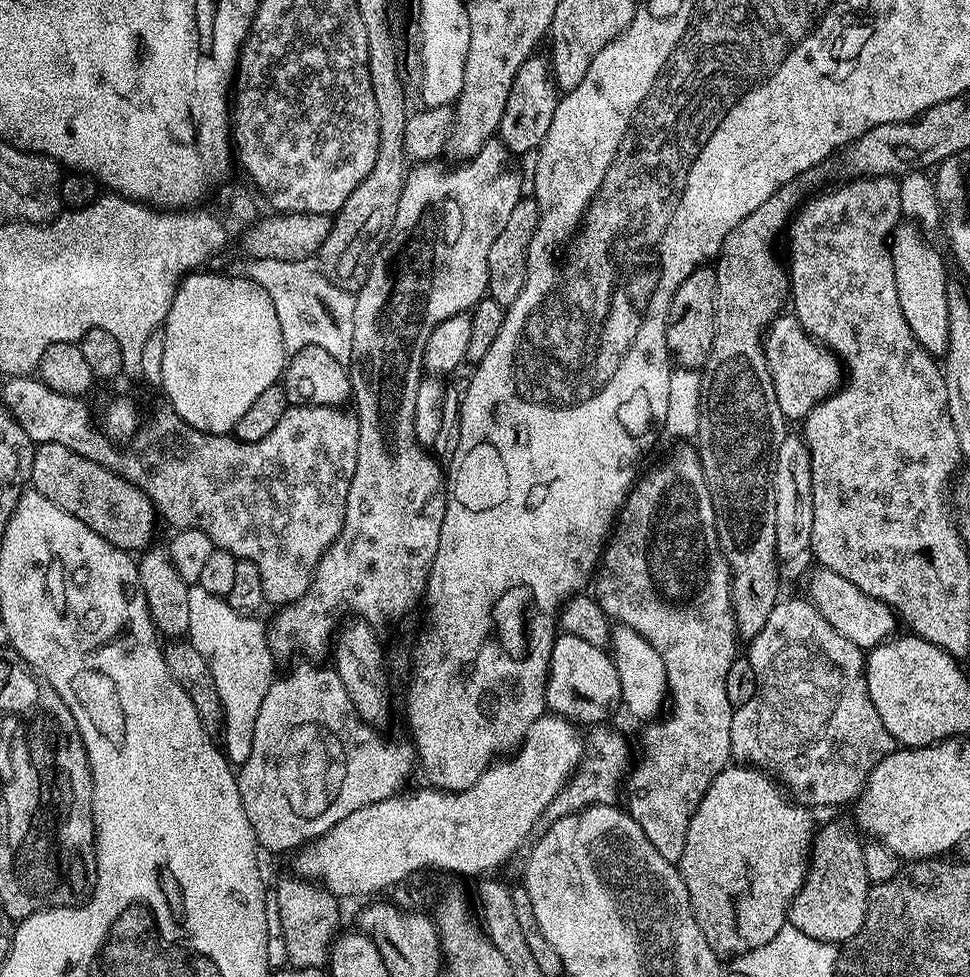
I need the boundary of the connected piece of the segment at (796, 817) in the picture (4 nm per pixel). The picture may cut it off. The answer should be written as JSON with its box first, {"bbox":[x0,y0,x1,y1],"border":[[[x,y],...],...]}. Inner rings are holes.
{"bbox":[678,763,814,958],"border":[[[733,763],[717,774],[714,782],[702,794],[702,802],[694,810],[690,818],[690,830],[686,830],[686,846],[682,850],[682,858],[678,865],[680,876],[684,880],[684,885],[690,898],[690,906],[706,942],[714,949],[717,956],[721,958],[735,958],[754,950],[758,946],[766,946],[778,930],[782,930],[788,919],[788,908],[792,905],[792,900],[798,894],[802,882],[808,873],[808,865],[812,855],[812,837],[814,835],[814,824],[812,828],[811,811],[804,804],[790,798],[789,793],[771,775],[761,771],[757,767],[745,766],[743,763]]]}

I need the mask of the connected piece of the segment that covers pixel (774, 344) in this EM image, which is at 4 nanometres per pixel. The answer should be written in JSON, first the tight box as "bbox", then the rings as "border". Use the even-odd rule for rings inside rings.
{"bbox":[763,314,842,421],"border":[[[781,314],[768,325],[763,333],[764,357],[770,370],[770,378],[774,394],[778,398],[778,406],[782,406],[782,414],[785,421],[803,421],[808,411],[820,400],[831,396],[842,384],[842,365],[835,352],[816,343],[811,336],[805,332],[804,327],[797,322],[796,317],[791,314]]]}

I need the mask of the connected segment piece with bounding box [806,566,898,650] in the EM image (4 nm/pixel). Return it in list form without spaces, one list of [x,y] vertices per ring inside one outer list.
[[[813,567],[813,572],[808,576],[807,599],[820,611],[822,618],[838,630],[838,634],[850,638],[862,650],[876,647],[877,644],[884,643],[893,635],[892,632],[898,628],[898,617],[886,602],[878,602],[878,598],[870,598],[870,594],[862,594],[854,582],[842,578],[842,574],[834,574],[834,570],[829,568]]]

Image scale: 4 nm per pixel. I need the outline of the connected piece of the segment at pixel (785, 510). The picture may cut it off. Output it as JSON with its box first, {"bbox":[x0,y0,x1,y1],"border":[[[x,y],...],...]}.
{"bbox":[772,434,814,561],"border":[[[789,434],[784,437],[776,455],[776,465],[772,475],[774,486],[774,538],[776,554],[781,561],[796,560],[809,551],[810,526],[814,526],[814,494],[810,474],[810,454],[804,445],[803,435]]]}

